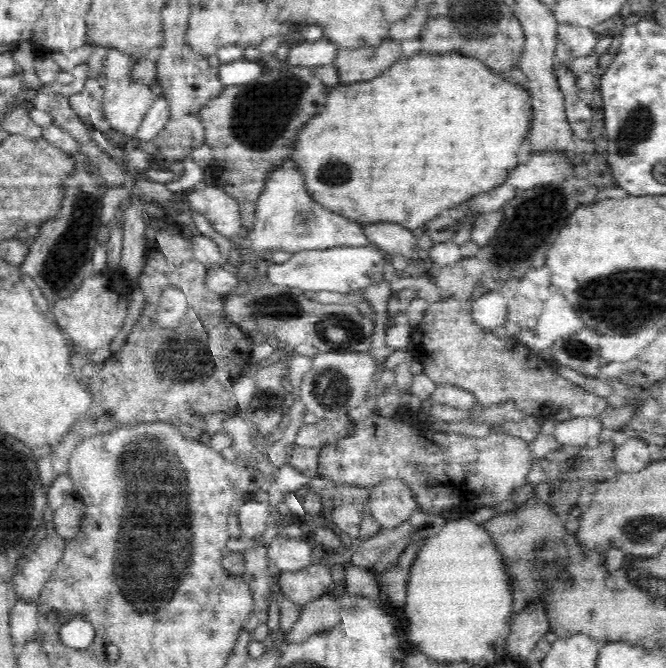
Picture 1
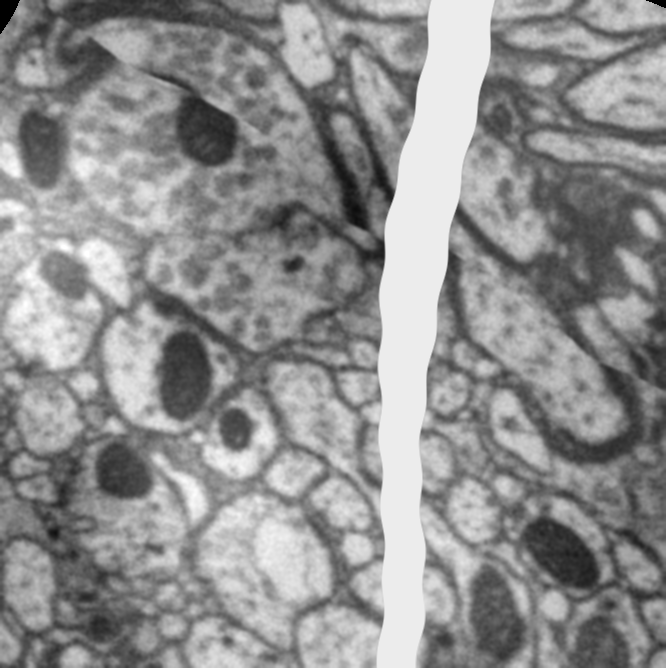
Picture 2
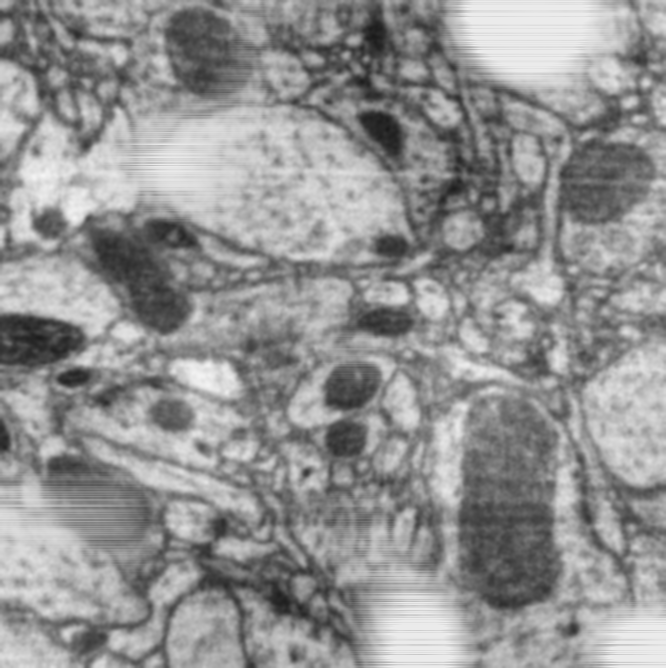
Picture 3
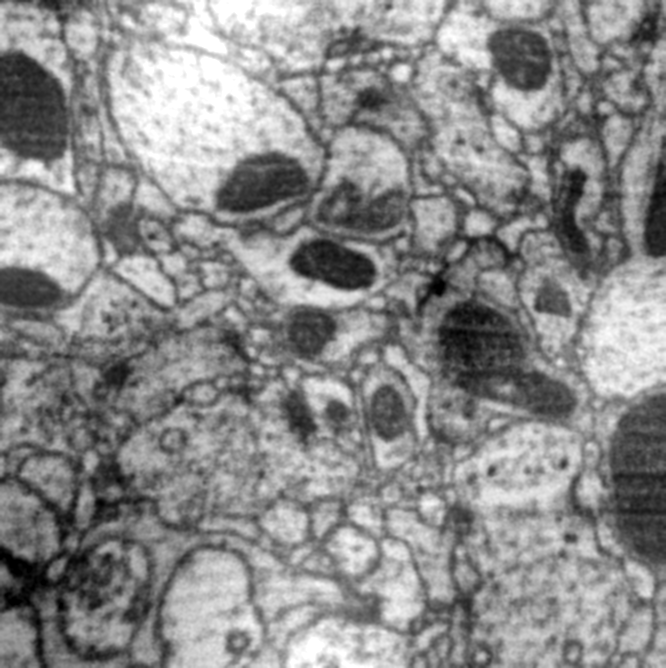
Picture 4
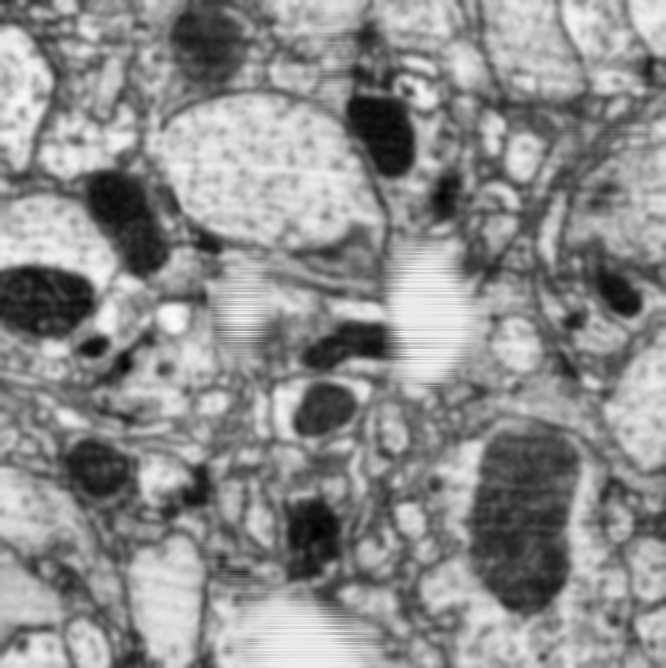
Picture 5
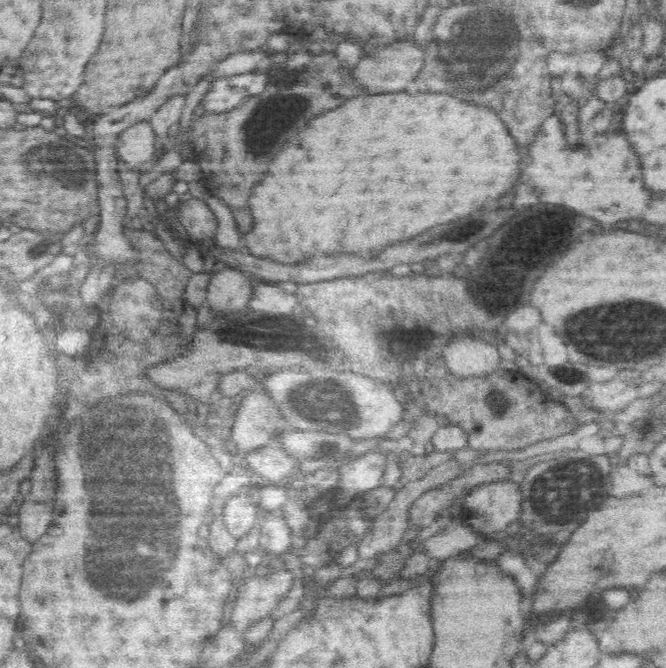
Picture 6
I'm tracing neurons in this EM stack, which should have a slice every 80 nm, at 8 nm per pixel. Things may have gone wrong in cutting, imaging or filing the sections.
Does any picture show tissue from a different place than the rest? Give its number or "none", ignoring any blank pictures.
2

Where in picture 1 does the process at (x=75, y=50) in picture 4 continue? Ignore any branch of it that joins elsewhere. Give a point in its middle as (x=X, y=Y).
(x=582, y=41)

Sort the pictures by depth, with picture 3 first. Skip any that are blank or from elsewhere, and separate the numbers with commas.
3, 6, 5, 1, 4

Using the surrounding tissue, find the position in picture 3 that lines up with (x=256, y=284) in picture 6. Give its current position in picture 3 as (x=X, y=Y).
(x=398, y=277)

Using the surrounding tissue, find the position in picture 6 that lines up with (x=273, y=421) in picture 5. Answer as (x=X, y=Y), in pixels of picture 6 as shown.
(x=395, y=419)

